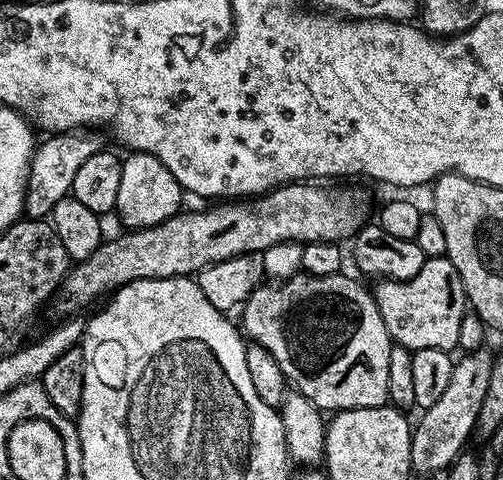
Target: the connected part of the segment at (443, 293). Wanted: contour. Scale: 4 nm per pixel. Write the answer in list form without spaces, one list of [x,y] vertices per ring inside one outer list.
[[[446,257],[427,259],[417,277],[385,279],[376,282],[374,286],[377,309],[381,309],[387,331],[398,346],[412,353],[421,349],[454,352],[458,348],[457,333],[461,333],[461,317],[468,310],[469,304],[461,277]]]

